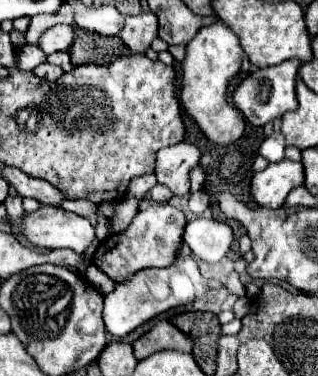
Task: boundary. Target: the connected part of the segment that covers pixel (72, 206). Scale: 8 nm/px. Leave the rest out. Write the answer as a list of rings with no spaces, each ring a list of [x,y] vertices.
[[[64,200],[60,205],[64,210],[71,211],[83,217],[89,217],[97,212],[98,206],[91,201],[79,200]]]

